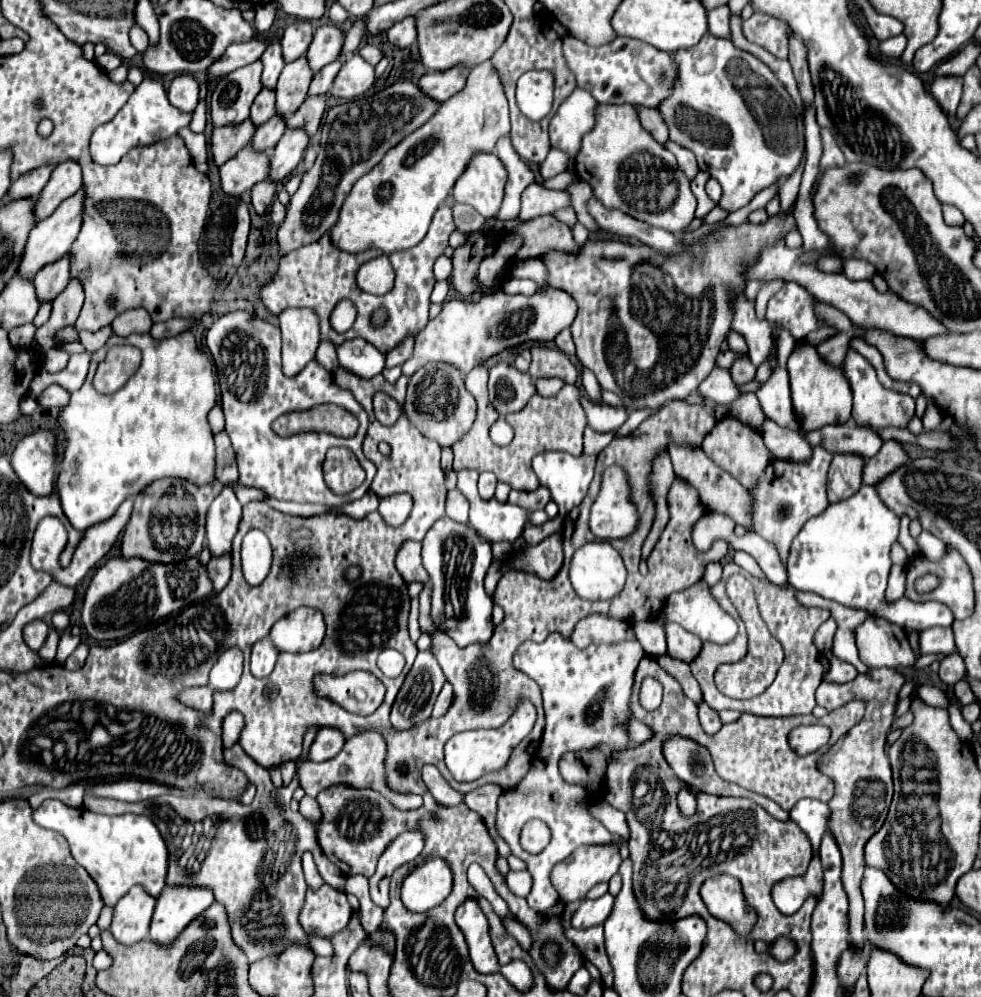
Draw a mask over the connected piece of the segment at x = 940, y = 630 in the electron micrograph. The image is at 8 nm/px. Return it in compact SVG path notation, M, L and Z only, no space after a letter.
M930 627L920 633L920 653L950 653L954 651L954 637L950 627Z

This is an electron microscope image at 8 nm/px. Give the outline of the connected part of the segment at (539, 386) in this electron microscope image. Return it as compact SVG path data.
M538 379L536 381L536 391L540 395L556 395L564 387L562 379Z

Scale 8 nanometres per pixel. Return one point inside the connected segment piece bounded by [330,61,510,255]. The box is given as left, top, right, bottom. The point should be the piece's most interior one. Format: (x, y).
(390, 208)

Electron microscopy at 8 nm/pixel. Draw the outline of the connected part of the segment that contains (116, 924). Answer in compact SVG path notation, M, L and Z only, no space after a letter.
M134 885L114 907L114 919L110 925L112 935L122 945L134 945L148 939L148 929L156 897L150 897L142 885Z

